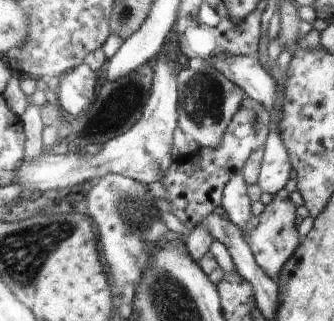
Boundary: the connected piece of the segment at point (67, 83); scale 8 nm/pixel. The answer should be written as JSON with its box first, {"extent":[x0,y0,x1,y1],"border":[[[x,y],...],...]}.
{"extent":[58,62,97,116],"border":[[[83,62],[61,74],[58,86],[58,104],[73,116],[81,116],[89,110],[97,86],[97,74]]]}

